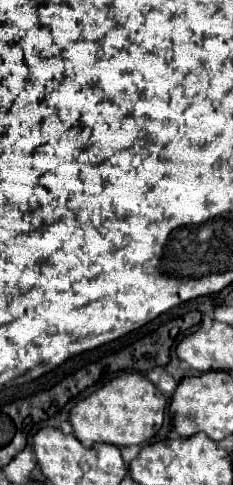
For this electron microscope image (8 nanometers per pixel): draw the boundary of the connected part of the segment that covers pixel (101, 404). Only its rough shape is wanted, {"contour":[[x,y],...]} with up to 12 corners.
{"contour":[[128,372],[70,412],[86,446],[142,446],[162,428],[166,396]]}

